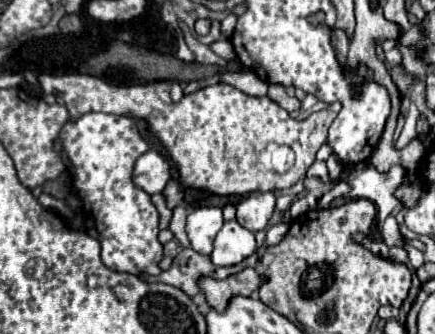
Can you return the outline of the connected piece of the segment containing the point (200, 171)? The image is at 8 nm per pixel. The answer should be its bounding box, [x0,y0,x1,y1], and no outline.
[39,72,341,209]

